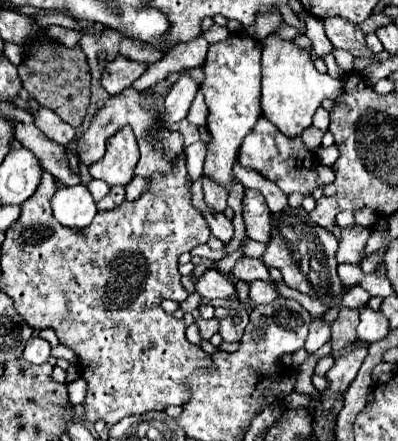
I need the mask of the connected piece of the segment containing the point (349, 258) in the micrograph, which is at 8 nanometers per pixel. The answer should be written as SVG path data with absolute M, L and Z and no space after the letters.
M354 226L354 228L346 228L342 230L342 240L340 240L340 248L336 254L338 264L360 264L364 254L362 248L366 244L366 240L370 238L370 230L362 228L362 226Z

